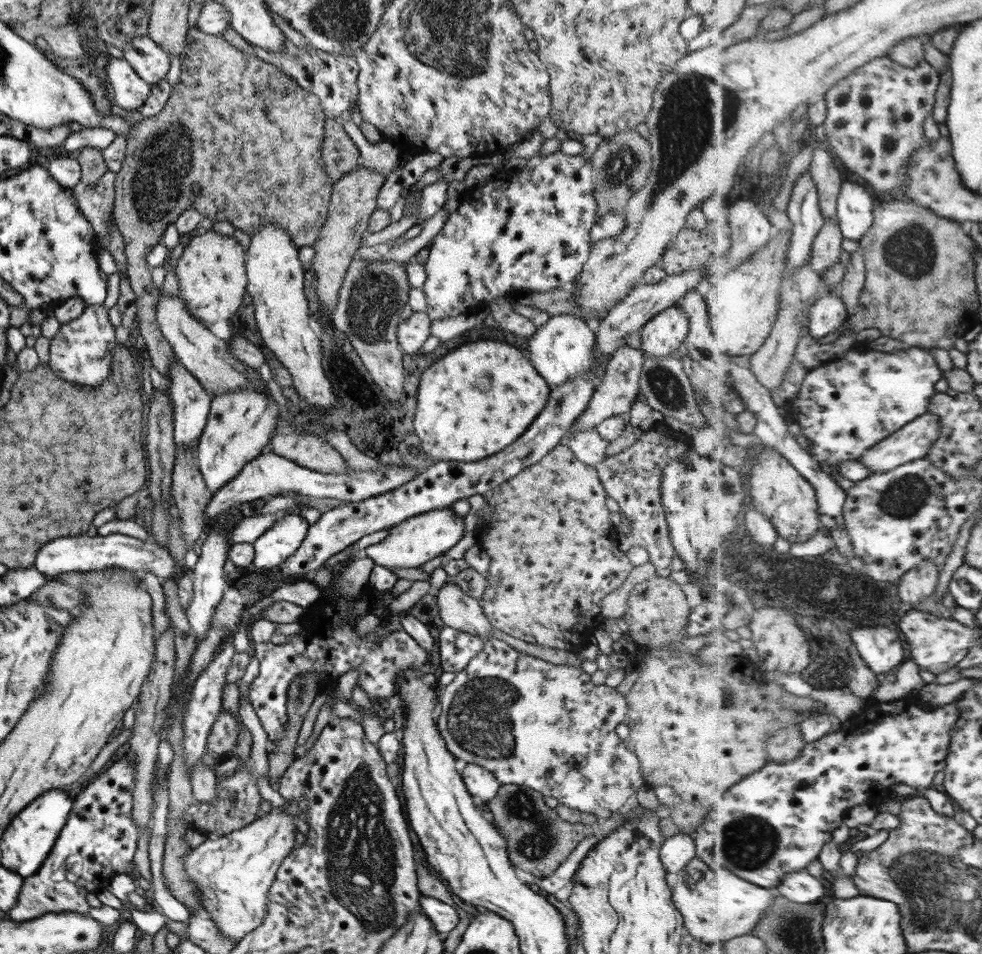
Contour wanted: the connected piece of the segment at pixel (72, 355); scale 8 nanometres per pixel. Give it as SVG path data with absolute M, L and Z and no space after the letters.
M102 304L86 305L79 318L61 323L57 334L49 339L48 367L55 376L81 387L96 387L109 374L110 356L116 345L113 327L108 320L107 308Z

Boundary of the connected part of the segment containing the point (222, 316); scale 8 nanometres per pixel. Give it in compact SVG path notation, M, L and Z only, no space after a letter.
M212 230L200 232L191 237L184 245L181 255L174 267L178 278L177 288L186 302L186 311L199 323L215 324L230 320L241 304L241 296L246 291L246 272L244 267L245 253L239 241L232 236L219 235Z

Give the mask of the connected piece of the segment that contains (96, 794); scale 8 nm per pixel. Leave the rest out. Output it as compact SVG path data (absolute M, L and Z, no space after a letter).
M124 746L119 750L118 755L106 764L104 771L93 777L72 799L72 809L48 852L48 856L45 857L35 873L22 880L17 902L4 915L14 923L20 923L51 912L90 914L91 908L85 901L87 894L95 894L99 890L107 888L115 874L132 876L132 870L134 870L133 852L135 852L137 838L136 826L131 816L131 791L133 789L134 758L129 748Z

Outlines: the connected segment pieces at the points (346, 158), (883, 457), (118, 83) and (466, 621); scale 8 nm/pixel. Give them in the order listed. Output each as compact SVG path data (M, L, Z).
M339 119L324 120L320 151L323 171L333 183L358 166L359 151Z
M928 410L919 419L912 420L900 431L868 450L859 461L867 465L873 474L924 459L941 431L940 416Z
M109 58L106 78L111 90L111 103L117 111L135 111L149 96L150 86L139 79L123 58Z
M451 580L445 581L434 598L438 617L445 627L479 636L484 640L492 638L493 627L482 613L478 600L466 596Z

